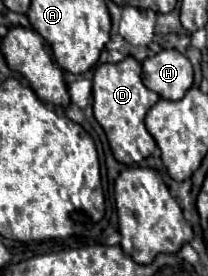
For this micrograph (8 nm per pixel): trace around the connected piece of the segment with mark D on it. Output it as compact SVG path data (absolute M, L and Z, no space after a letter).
M126 57L120 63L104 63L96 67L92 83L94 83L92 85L94 117L102 125L108 143L112 145L110 149L116 161L124 165L132 165L150 157L156 149L156 141L152 139L152 135L144 125L144 115L160 97L148 87L144 87L140 63L134 57Z

